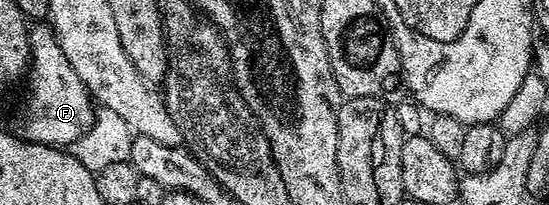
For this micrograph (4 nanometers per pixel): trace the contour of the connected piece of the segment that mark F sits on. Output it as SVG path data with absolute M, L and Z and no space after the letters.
M46 23L29 30L30 63L28 82L30 81L30 98L26 101L26 110L22 113L21 136L38 145L69 147L88 127L92 127L96 102L84 87L80 75L72 71L72 63L58 42L58 34Z

